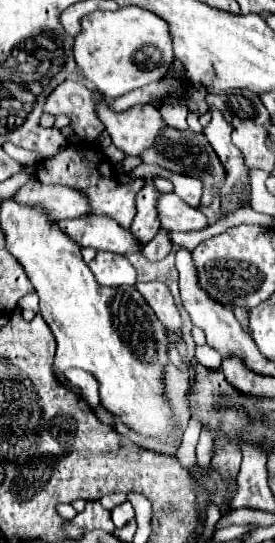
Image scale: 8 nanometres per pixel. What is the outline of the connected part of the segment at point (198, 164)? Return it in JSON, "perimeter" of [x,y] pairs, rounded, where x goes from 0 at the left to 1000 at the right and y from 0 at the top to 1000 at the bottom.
{"perimeter":[[[600,236],[600,243],[585,247],[585,258],[571,258],[571,265],[556,265],[556,273],[542,273],[542,280],[520,284],[520,298],[527,302],[578,302],[622,317],[724,328],[745,343],[738,368],[731,368],[738,376],[760,376],[767,365],[796,357],[804,331],[818,331],[818,313],[804,309],[804,298],[789,295],[789,284],[775,280],[753,254],[738,247],[709,247],[695,239],[658,243],[636,236]]]}

